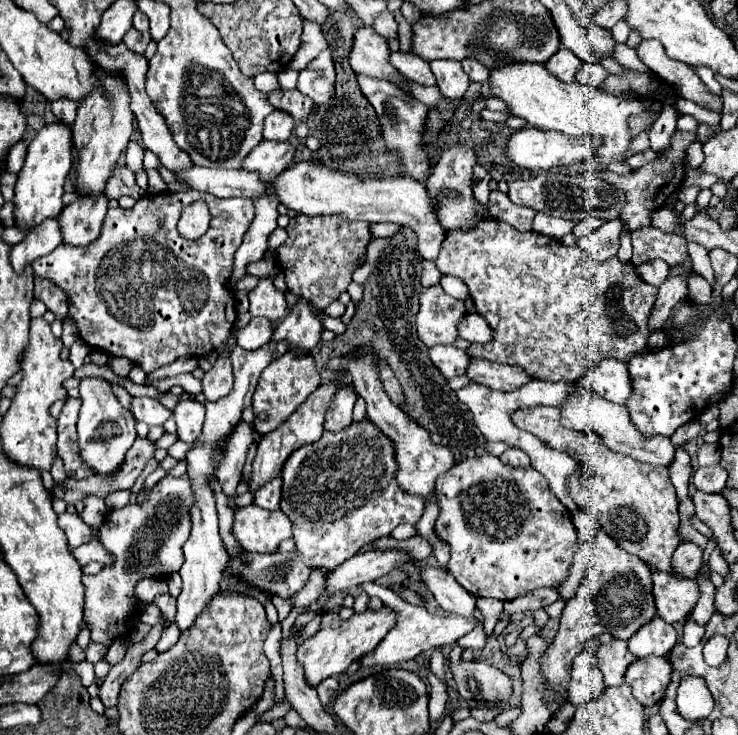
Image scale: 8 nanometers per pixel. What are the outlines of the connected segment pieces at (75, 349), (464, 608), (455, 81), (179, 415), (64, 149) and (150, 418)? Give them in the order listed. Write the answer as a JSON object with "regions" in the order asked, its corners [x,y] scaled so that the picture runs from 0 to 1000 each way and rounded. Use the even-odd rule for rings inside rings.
{"regions":[[[[110,460],[95,472],[93,490],[102,498],[103,502],[108,501],[114,495],[114,469],[119,471]]],[[[572,773],[572,789],[577,792],[577,797],[583,800],[583,805],[588,808],[591,819],[596,822],[599,830],[621,835],[626,841],[642,841],[642,830],[645,830],[645,814],[623,800],[623,795],[618,792],[618,786],[599,773]]],[[[585,82],[583,93],[591,103],[591,114],[599,125],[599,131],[610,131],[610,133],[626,133],[634,122],[634,103],[626,95],[623,84],[615,82]]],[[[244,544],[236,555],[238,566],[238,590],[247,601],[260,604],[276,580],[276,550],[268,544]]],[[[73,166],[62,169],[49,188],[38,199],[38,210],[33,218],[30,231],[24,234],[24,248],[22,248],[22,264],[19,264],[19,291],[22,302],[27,307],[49,307],[65,294],[76,294],[84,288],[84,253],[98,231],[98,174],[87,166]]],[[[182,539],[176,547],[176,561],[184,574],[198,574],[201,580],[222,580],[228,566],[233,563],[209,541],[187,541]]]]}

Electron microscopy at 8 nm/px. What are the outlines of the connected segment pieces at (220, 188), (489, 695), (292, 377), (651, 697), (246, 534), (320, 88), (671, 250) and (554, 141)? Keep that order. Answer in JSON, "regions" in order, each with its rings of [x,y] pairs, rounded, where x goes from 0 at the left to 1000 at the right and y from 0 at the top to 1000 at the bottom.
{"regions":[[[[260,226],[255,234],[241,237],[241,245],[252,248],[263,259],[276,259],[295,269],[312,269],[312,267],[341,269],[352,267],[352,261],[358,261],[358,256],[366,253],[366,248],[350,245],[350,239],[341,234],[285,231],[271,226]]],[[[618,876],[607,893],[604,906],[612,912],[618,936],[626,950],[680,955],[694,944],[694,925],[675,909],[653,898],[626,898],[626,882]]],[[[388,479],[379,487],[374,487],[371,493],[366,493],[366,498],[358,501],[347,533],[341,539],[341,558],[344,558],[344,582],[352,590],[363,590],[369,585],[374,585],[382,574],[388,574],[393,569],[393,563],[434,525],[434,503],[428,501],[428,493],[420,482],[398,482],[398,479]]],[[[878,893],[851,906],[848,931],[856,933],[856,944],[867,958],[886,961],[900,950],[902,936],[911,928],[911,917],[913,909],[905,895]]],[[[339,686],[320,694],[317,729],[333,751],[374,751],[382,735],[396,732],[396,710],[382,694],[366,697]]],[[[450,63],[434,71],[404,103],[401,117],[412,131],[420,131],[425,141],[447,141],[455,131],[455,87],[450,76]]],[[[873,307],[856,316],[856,359],[867,362],[873,354],[886,354],[897,351],[908,362],[913,359],[930,359],[932,354],[932,340],[930,340],[930,327],[916,318],[902,318],[894,316],[892,310]]],[[[707,174],[707,177],[699,177],[688,188],[686,212],[691,215],[694,223],[699,223],[705,229],[745,231],[751,226],[767,226],[767,223],[797,215],[808,204],[808,196],[813,196],[813,190],[808,190],[808,185],[764,188],[764,185],[756,185],[756,180],[743,180],[743,177],[732,177],[732,174]]]]}

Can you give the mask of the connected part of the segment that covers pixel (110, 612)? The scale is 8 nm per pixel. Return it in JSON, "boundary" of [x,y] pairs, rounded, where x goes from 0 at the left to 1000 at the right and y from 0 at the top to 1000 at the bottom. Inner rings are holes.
{"boundary":[[[222,648],[201,672],[195,683],[171,686],[163,694],[146,697],[136,716],[136,737],[157,756],[152,770],[141,770],[130,784],[111,784],[117,816],[114,816],[114,846],[125,857],[125,871],[146,876],[160,865],[173,863],[173,838],[182,835],[179,811],[182,795],[203,784],[230,784],[244,776],[249,765],[247,740],[255,735],[257,707],[255,686],[260,683],[260,667],[255,648]]]}

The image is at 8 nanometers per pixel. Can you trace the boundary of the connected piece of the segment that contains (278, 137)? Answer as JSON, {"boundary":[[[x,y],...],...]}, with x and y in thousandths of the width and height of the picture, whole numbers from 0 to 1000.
{"boundary":[[[369,152],[358,169],[358,190],[390,193],[398,177],[398,163],[388,152]]]}

